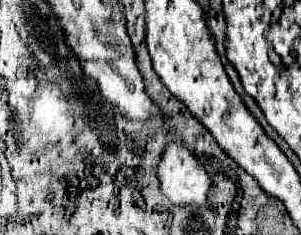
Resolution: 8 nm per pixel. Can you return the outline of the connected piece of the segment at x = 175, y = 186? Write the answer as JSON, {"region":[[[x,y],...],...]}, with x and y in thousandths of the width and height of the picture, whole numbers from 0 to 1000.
{"region":[[[568,600],[528,694],[528,770],[542,821],[575,864],[674,872],[701,804],[701,762],[654,694],[648,660],[595,600]]]}

